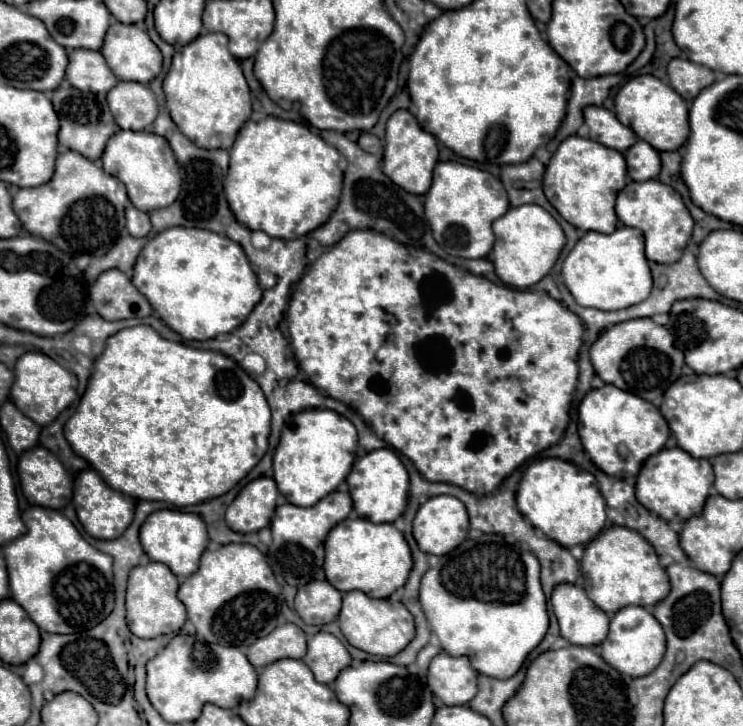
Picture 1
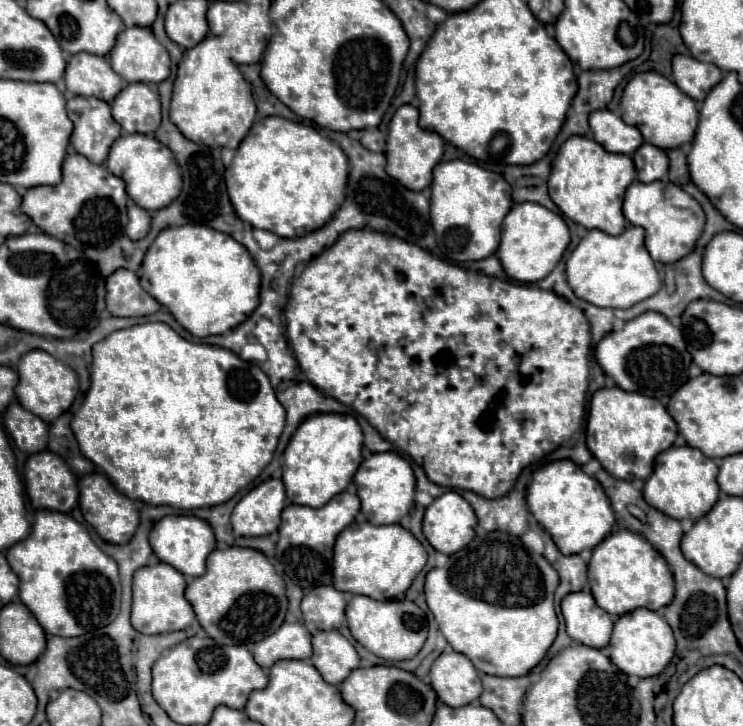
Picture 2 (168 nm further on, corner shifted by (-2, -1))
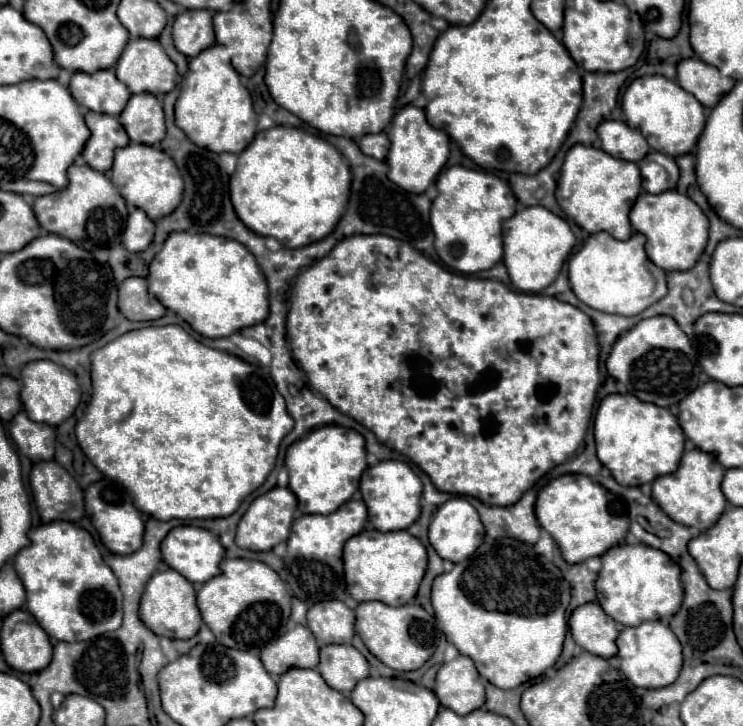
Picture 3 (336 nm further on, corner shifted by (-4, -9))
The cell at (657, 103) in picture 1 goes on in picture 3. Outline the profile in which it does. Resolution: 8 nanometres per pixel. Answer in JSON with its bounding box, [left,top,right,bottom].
[623,75,705,157]

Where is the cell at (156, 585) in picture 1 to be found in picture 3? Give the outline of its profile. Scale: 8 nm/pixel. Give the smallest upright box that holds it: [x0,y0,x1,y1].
[141,569,201,639]

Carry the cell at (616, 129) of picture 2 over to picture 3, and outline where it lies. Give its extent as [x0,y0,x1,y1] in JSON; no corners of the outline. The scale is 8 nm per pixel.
[597,121,649,163]

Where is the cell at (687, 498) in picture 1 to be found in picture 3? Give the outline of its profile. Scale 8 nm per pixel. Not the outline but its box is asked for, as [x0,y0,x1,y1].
[653,449,727,531]

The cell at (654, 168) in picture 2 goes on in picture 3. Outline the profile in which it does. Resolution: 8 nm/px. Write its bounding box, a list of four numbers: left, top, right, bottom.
[637,151,679,193]

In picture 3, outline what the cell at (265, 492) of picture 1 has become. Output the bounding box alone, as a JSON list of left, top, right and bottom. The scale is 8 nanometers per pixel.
[235,487,297,551]

